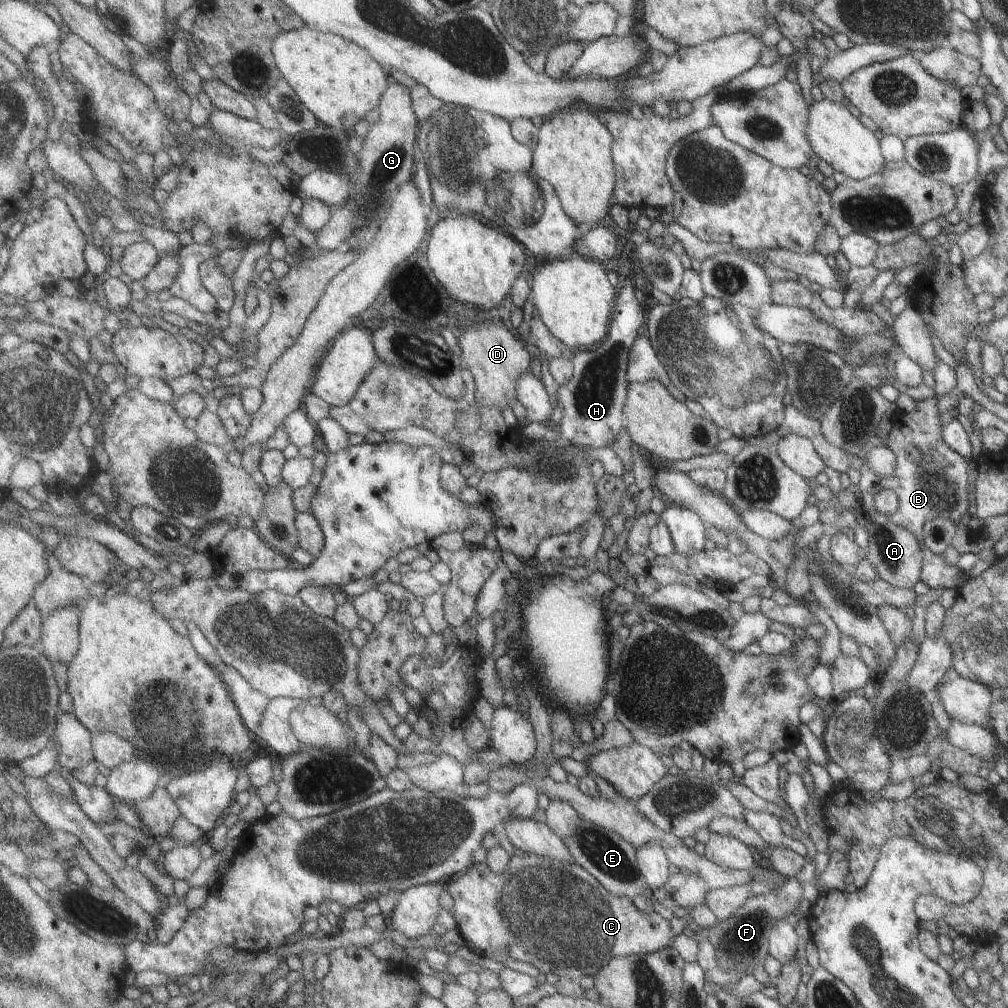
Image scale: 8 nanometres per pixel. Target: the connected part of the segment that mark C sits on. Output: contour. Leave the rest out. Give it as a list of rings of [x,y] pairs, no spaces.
[[[518,850],[517,856],[512,857],[510,865],[507,870],[502,873],[495,872],[487,863],[475,863],[469,867],[468,871],[452,878],[445,883],[446,891],[453,898],[453,916],[457,923],[457,929],[469,941],[473,948],[477,950],[485,950],[495,956],[505,960],[507,958],[517,960],[519,962],[529,962],[534,965],[539,972],[556,974],[559,977],[570,976],[578,980],[582,975],[594,977],[613,957],[624,957],[639,953],[654,953],[665,947],[671,947],[675,942],[675,934],[671,930],[671,922],[669,919],[663,918],[657,912],[646,914],[642,912],[633,904],[631,897],[621,897],[614,895],[604,884],[601,884],[584,866],[577,863],[565,862],[562,860],[550,859],[547,857],[540,857],[539,855],[532,855]]]

